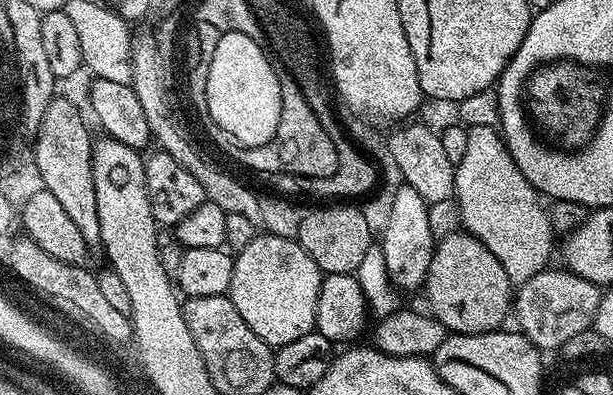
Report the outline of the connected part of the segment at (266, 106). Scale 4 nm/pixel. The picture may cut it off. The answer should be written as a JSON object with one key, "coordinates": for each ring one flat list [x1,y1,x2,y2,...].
{"coordinates":[[222,33,206,81,206,103,214,122,228,132,237,144,250,148,266,144,275,135,279,107,282,106,278,73,272,70,273,62,270,57,268,62,267,56,269,54,262,48,261,42,246,35]]}

